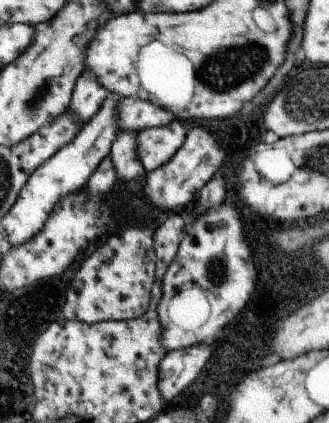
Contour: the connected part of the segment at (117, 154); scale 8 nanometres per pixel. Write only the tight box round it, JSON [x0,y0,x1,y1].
[109,131,146,182]

